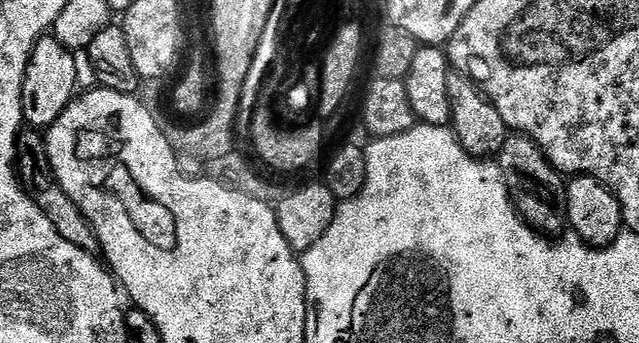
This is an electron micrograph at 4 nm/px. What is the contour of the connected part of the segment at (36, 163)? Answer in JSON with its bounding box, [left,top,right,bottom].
[17,129,99,253]

